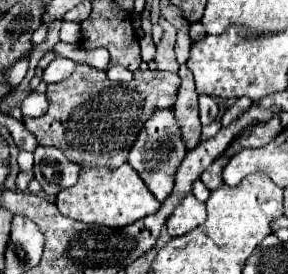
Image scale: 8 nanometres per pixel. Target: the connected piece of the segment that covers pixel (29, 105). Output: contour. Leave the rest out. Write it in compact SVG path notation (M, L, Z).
M31 91L21 103L23 117L41 117L41 115L45 115L47 109L49 109L47 95L45 93L37 93L37 91Z

